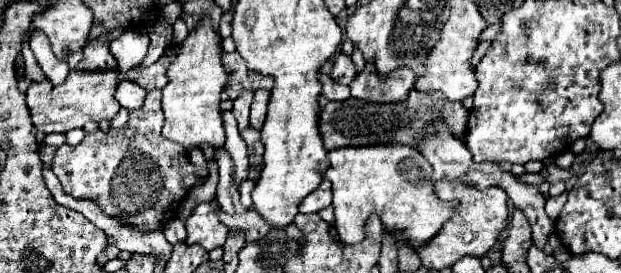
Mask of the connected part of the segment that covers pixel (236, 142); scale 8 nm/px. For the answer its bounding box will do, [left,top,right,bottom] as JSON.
[222,110,248,184]

